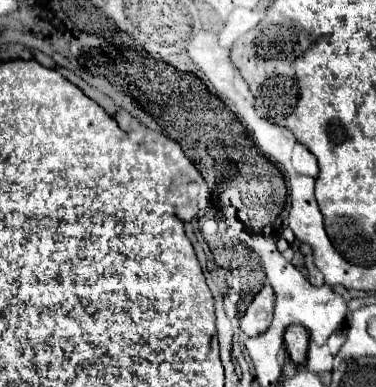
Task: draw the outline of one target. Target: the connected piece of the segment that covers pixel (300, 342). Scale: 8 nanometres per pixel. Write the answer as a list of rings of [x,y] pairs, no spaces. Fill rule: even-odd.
[[[292,324],[284,332],[284,344],[290,360],[294,364],[306,362],[306,350],[308,350],[308,330],[302,324]]]

